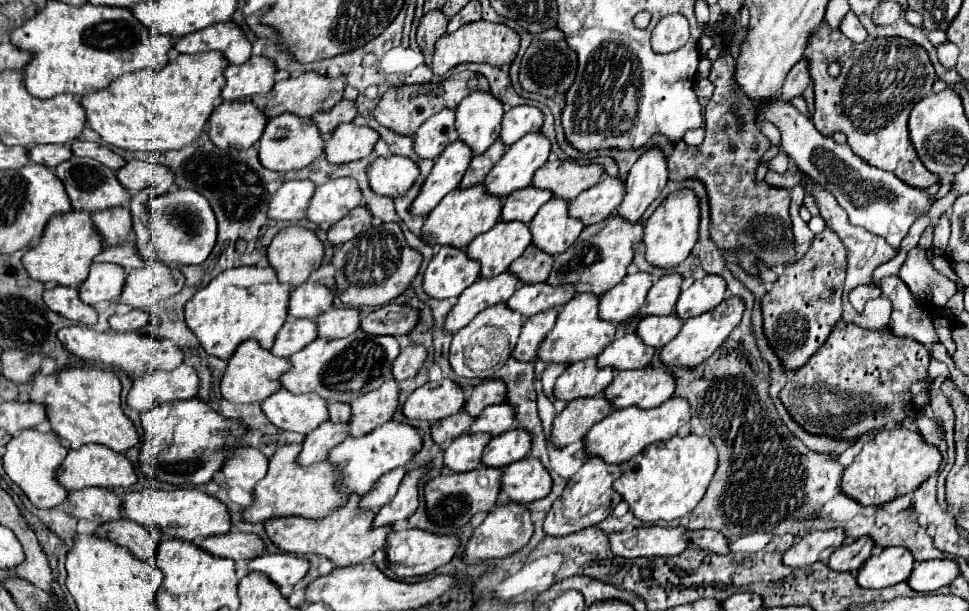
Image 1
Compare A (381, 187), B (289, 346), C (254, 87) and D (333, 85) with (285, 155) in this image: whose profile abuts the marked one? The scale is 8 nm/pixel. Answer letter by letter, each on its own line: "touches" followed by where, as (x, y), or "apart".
A: apart
B: apart
C: apart
D: touches (291, 113)

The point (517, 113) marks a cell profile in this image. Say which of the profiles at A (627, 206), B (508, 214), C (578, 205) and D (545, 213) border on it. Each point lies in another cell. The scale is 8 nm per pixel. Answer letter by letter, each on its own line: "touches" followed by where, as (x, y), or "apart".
A: apart
B: apart
C: apart
D: apart

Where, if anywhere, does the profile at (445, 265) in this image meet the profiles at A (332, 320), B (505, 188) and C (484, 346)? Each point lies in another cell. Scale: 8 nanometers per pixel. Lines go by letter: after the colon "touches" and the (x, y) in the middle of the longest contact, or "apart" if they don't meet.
A: apart
B: apart
C: apart

